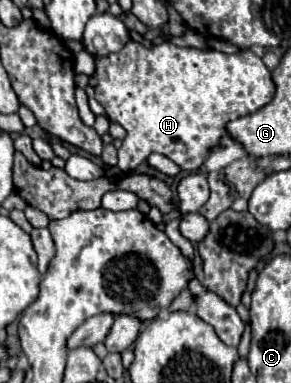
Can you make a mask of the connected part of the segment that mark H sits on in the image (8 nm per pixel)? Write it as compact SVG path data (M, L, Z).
M128 41L122 51L106 57L94 57L98 79L96 101L106 109L110 121L120 123L128 135L118 149L118 169L122 173L134 171L148 159L150 153L162 153L172 159L184 171L196 171L206 159L208 151L218 145L226 133L226 123L242 115L250 115L268 105L274 97L274 81L270 69L252 49L242 49L234 55L218 53L212 49L178 47L174 43L160 43L144 47L136 41Z

